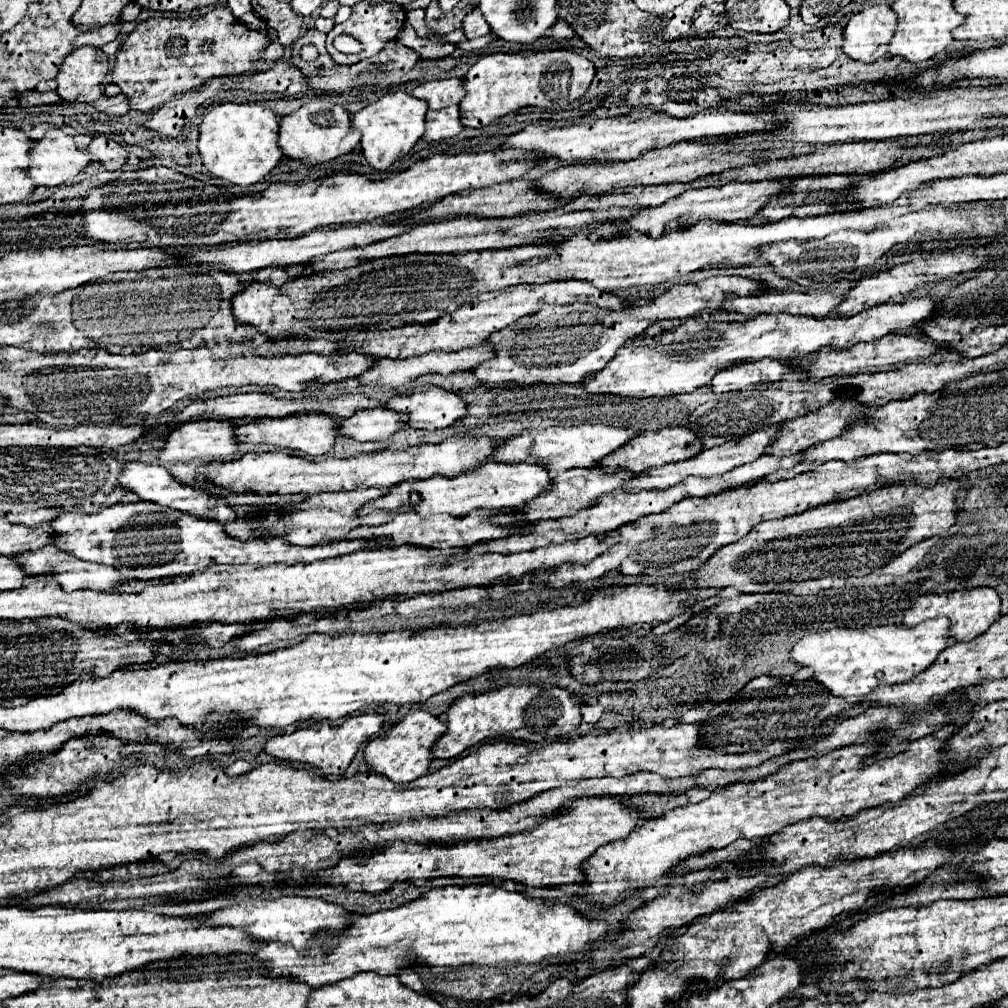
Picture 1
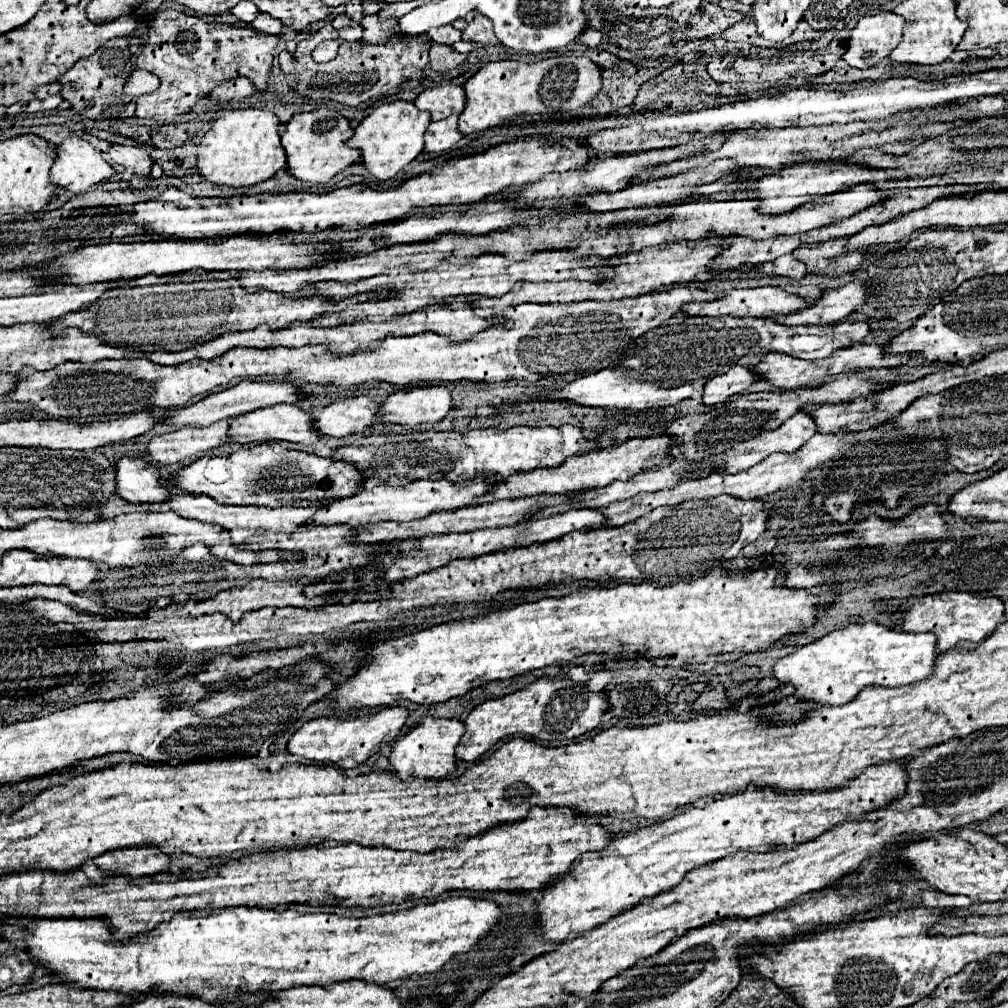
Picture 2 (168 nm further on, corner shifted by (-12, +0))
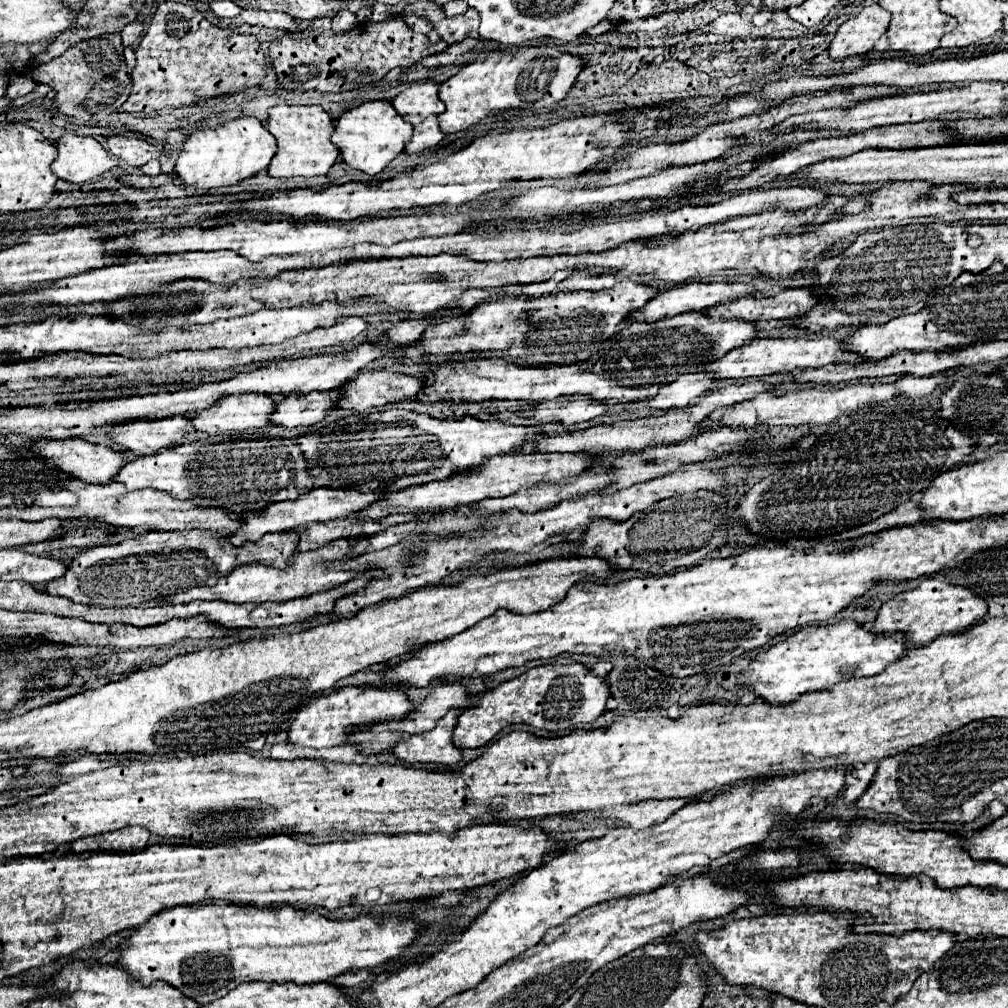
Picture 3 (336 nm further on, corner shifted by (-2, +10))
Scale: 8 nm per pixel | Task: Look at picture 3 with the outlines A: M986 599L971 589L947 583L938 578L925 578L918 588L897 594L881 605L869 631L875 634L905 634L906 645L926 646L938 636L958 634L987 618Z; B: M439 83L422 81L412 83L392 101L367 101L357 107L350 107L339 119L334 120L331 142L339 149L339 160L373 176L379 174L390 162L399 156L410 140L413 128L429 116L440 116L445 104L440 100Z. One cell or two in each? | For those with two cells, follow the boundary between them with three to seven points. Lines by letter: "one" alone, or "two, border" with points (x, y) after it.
A: one
B: two, border (391, 101), (390, 103), (394, 109), (414, 126)

